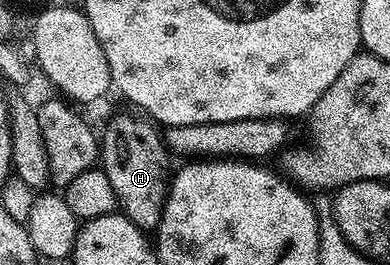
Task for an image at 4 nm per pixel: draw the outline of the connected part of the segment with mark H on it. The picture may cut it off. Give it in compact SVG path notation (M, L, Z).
M129 111L111 116L105 132L100 132L99 163L107 173L107 181L111 181L111 189L115 189L120 214L126 215L136 227L156 229L165 208L165 170L171 155L158 124L144 114Z

